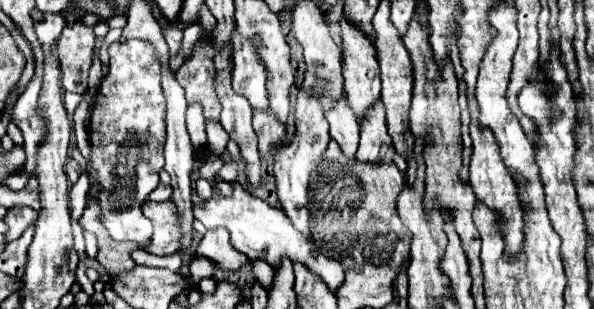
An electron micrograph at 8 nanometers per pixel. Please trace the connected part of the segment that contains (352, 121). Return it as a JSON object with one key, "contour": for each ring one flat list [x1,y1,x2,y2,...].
{"contour":[[346,100,336,102,328,112,326,112,326,120,330,124,330,138,338,142,342,154,348,160,354,160,354,154,358,150,358,132,360,132,360,124,354,116,354,112,350,110]]}

